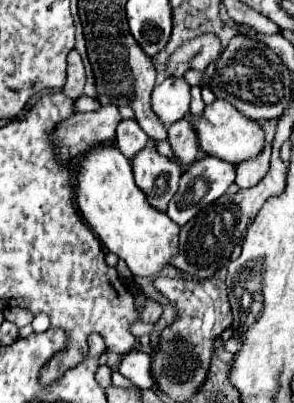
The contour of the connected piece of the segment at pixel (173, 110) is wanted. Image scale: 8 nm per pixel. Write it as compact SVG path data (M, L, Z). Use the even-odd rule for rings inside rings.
M166 78L152 90L154 114L170 126L190 114L190 86L184 78Z

